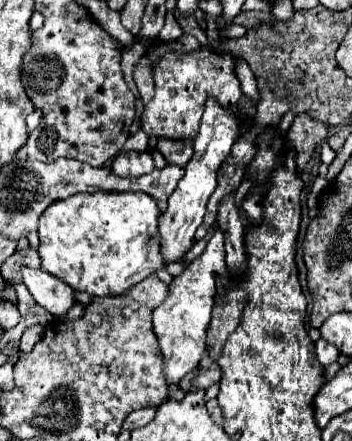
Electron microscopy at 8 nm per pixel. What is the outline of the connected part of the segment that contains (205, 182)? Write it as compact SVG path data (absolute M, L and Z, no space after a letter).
M210 97L206 101L206 109L202 115L200 133L194 139L194 155L188 161L186 173L180 179L176 191L170 195L168 209L166 209L166 213L162 213L162 219L160 219L162 257L164 257L166 265L172 261L178 261L178 257L182 257L192 247L194 233L200 227L202 217L206 213L206 203L216 189L216 173L218 173L220 165L224 163L224 159L230 155L230 149L232 149L234 141L238 139L238 135L240 135L240 127L238 127L234 111L220 107L218 101L214 101Z

